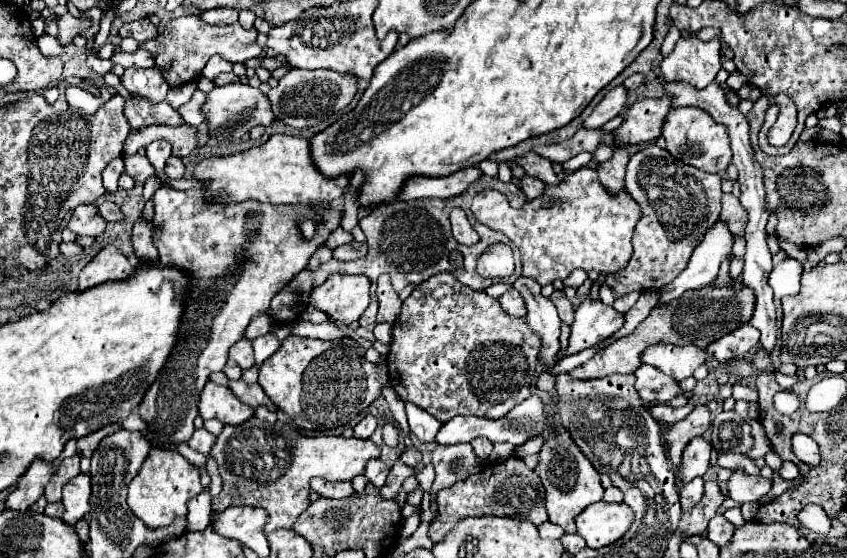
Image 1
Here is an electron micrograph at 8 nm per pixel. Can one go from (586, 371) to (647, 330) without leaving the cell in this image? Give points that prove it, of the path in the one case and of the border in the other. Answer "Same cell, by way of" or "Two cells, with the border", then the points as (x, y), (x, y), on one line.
Same cell, by way of (602, 370)

